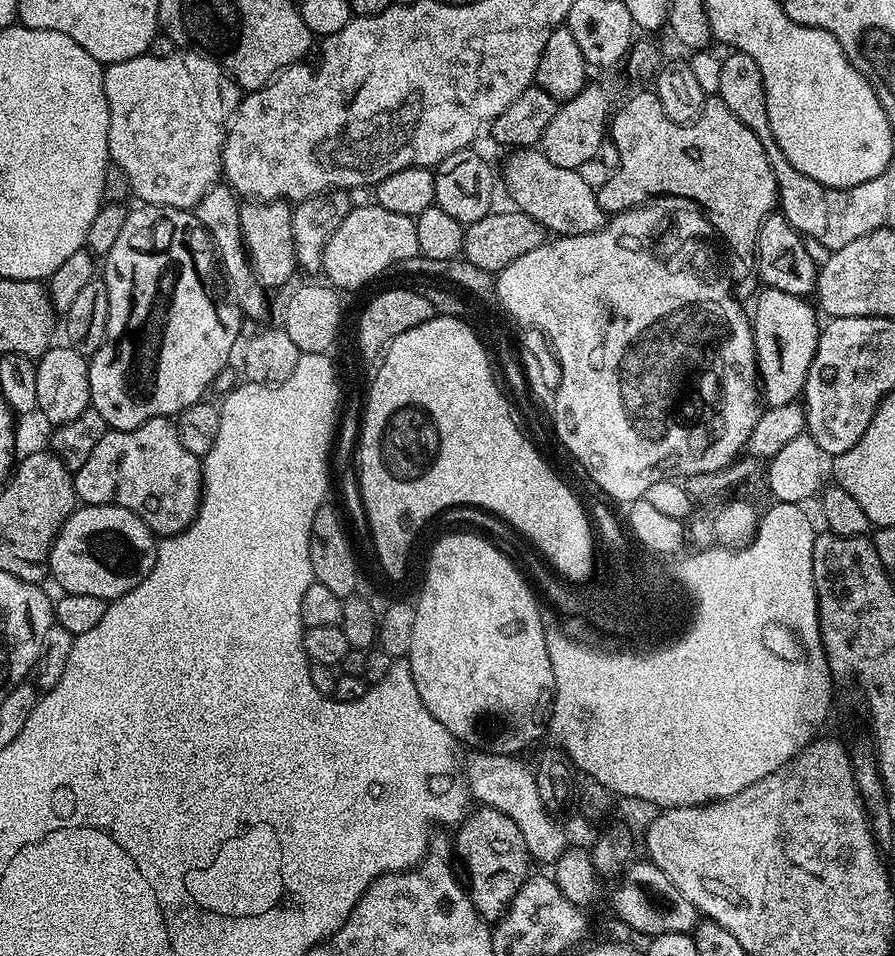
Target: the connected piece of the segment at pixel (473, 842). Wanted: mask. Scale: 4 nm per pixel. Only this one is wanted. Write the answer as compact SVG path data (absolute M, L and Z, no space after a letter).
M486 806L477 809L459 825L456 842L469 874L468 893L472 905L486 922L495 922L504 915L514 894L527 880L530 857L522 832L508 815Z

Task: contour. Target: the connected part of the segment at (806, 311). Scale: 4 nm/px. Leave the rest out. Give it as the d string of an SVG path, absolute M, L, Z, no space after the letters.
M767 286L761 287L754 297L754 303L751 305L751 307L753 306L752 312L750 308L754 364L758 369L758 383L762 400L768 408L794 404L801 399L806 374L810 370L810 362L814 360L814 350L818 344L822 327L821 321L816 321L816 316L818 317L817 309L811 303L808 305L808 302L805 297L786 294L786 290Z

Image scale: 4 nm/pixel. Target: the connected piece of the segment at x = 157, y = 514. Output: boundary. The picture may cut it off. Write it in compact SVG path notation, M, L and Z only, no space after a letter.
M155 416L134 430L118 432L109 430L104 433L102 442L94 446L90 458L81 468L75 469L77 501L84 504L117 504L142 518L146 526L157 537L173 536L190 526L190 522L200 509L200 498L204 490L204 473L201 457L190 454L178 438L175 423L169 417Z

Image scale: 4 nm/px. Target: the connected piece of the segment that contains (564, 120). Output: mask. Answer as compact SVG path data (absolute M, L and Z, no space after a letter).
M595 82L585 85L578 95L565 101L555 112L549 126L543 131L540 151L554 166L583 169L599 152L606 140L608 125L612 114L612 94L604 86Z

